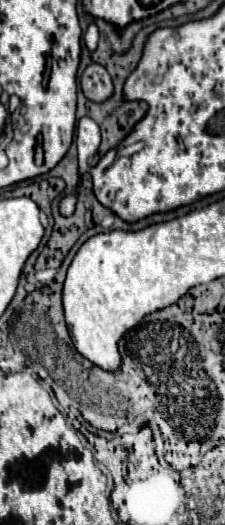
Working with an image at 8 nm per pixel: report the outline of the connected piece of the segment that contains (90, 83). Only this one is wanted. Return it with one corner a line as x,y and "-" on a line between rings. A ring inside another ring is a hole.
89,65
81,75
81,89
89,101
103,103
113,95
113,83
105,67

